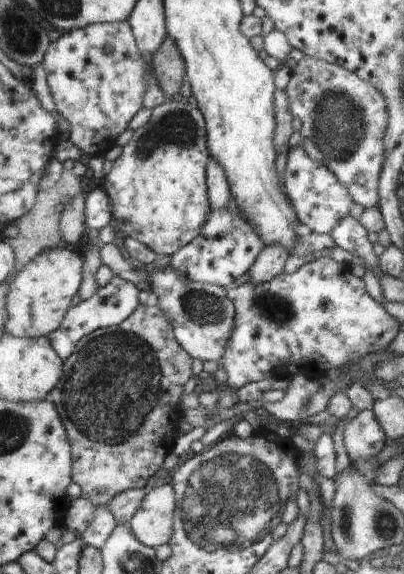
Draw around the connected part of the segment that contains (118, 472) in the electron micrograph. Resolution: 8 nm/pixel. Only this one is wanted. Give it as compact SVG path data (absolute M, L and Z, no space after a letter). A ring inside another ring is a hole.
M154 303L150 305L137 305L135 311L123 323L95 330L75 344L75 351L72 351L71 355L63 362L63 371L59 383L49 391L46 399L55 406L59 417L62 419L63 427L67 432L71 446L71 459L73 459L72 483L77 483L81 487L81 497L83 499L89 499L93 503L103 505L111 501L116 495L122 494L123 491L147 487L146 482L161 469L163 459L172 451L172 446L177 440L178 425L183 419L180 399L184 392L185 383L191 379L193 373L191 363L193 363L192 357L186 351L183 351L183 347L177 343L173 335L171 322L161 311L161 308Z

